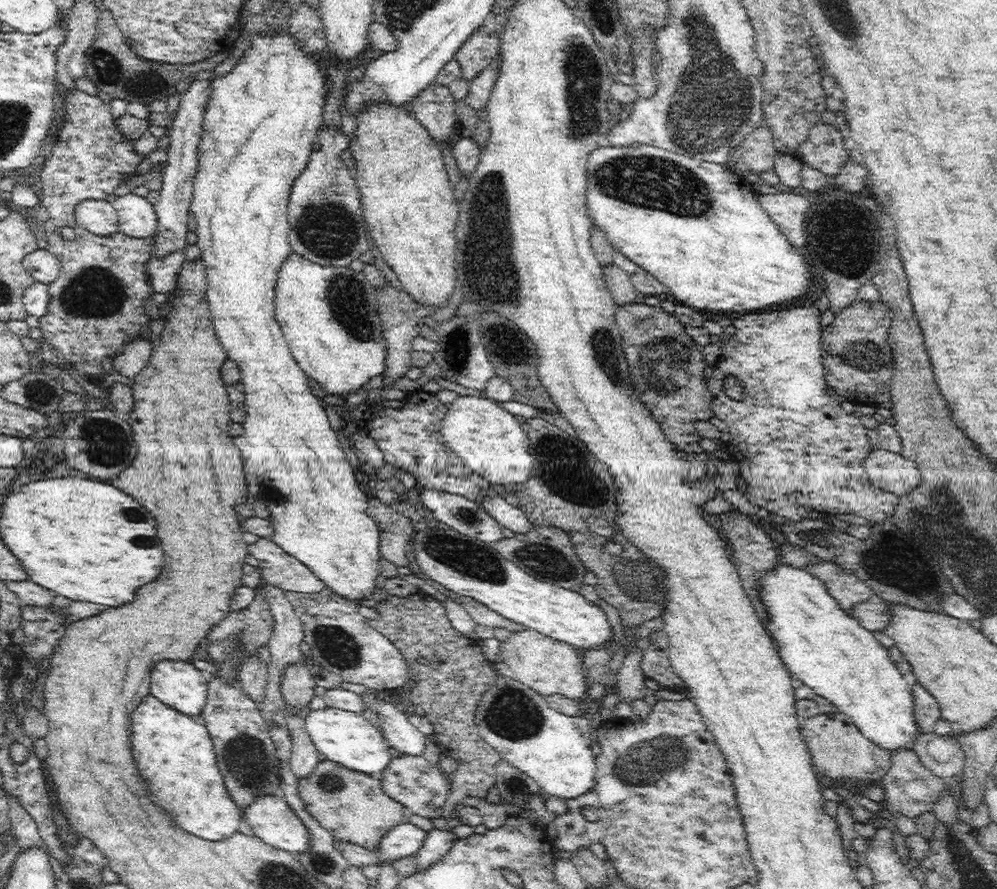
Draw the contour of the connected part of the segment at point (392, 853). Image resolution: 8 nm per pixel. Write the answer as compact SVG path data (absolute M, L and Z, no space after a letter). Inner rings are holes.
M412 823L397 824L380 840L377 851L378 857L382 861L392 861L394 863L399 858L417 854L424 844L426 836L427 832L425 830Z

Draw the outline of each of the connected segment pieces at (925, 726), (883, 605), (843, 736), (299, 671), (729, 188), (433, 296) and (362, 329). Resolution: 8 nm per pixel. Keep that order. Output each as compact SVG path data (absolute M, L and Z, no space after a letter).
M916 681L912 685L914 701L914 719L922 733L934 731L936 721L941 718L941 710L936 697Z
M876 598L855 604L851 615L869 631L884 630L893 619L890 604Z
M840 711L820 713L800 722L801 736L813 760L814 770L819 775L830 776L842 784L860 779L880 780L888 772L891 753L868 740L852 719Z
M308 657L286 666L281 682L281 693L286 704L303 707L310 704L310 700L314 698L316 682L307 665Z
M640 145L640 147L634 148L631 146L607 146L607 147L598 147L594 149L588 157L587 164L587 175L588 175L588 185L587 185L587 195L586 195L586 207L588 207L588 218L592 219L592 222L596 223L604 233L606 233L606 239L612 243L613 248L618 249L620 253L622 253L628 259L634 261L639 268L642 268L650 274L654 275L660 282L664 283L666 290L671 291L676 298L677 302L686 302L687 305L693 308L700 308L700 310L714 310L714 312L754 312L754 310L774 310L774 308L782 308L782 306L788 306L788 304L794 304L798 298L802 298L808 290L810 290L810 282L812 282L812 272L810 272L810 266L808 266L808 262L806 262L806 258L802 256L802 254L798 254L796 252L796 248L794 245L790 244L786 235L782 234L778 225L770 219L770 215L764 211L760 201L758 200L759 194L754 190L753 184L748 181L742 174L738 172L731 171L727 167L721 166L720 163L713 163L710 161L704 161L696 158L690 158L682 155L678 155L675 152L670 152L668 150L664 150L662 148L654 147L654 146L646 146Z
M372 102L357 116L357 128L349 149L356 161L355 181L360 188L361 209L368 234L378 246L384 260L397 274L403 290L422 307L444 306L456 286L456 226L459 203L442 161L442 145L403 107Z
M295 252L282 262L275 292L275 317L298 366L332 395L350 395L362 389L386 366L387 344L382 334L374 288L363 272L348 267L320 266Z

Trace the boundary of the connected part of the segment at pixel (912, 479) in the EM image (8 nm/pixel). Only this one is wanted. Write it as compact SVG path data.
M881 447L871 450L863 465L875 487L899 496L912 492L920 480L921 473L912 460Z

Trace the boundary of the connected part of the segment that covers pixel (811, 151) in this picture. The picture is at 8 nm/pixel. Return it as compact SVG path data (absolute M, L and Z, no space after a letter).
M820 122L810 128L808 138L793 154L808 167L833 177L844 170L850 159L849 147L836 126Z

